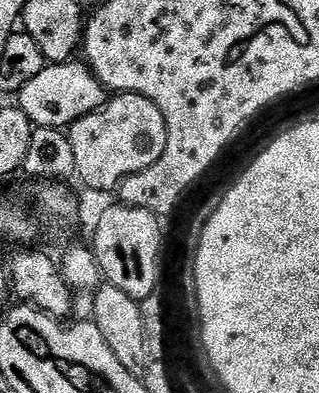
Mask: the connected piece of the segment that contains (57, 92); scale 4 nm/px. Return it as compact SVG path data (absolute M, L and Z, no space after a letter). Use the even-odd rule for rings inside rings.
M70 59L46 64L45 69L21 89L19 100L19 107L36 128L68 130L70 125L105 104L107 90L84 60Z

